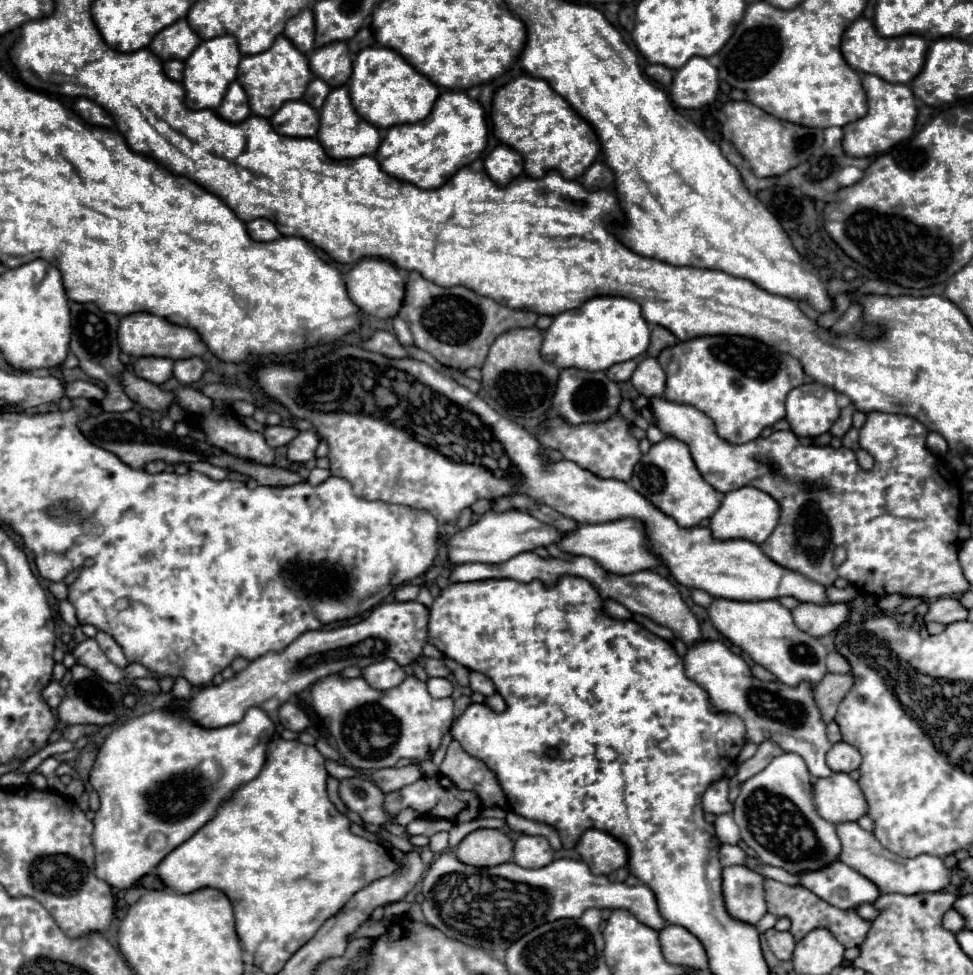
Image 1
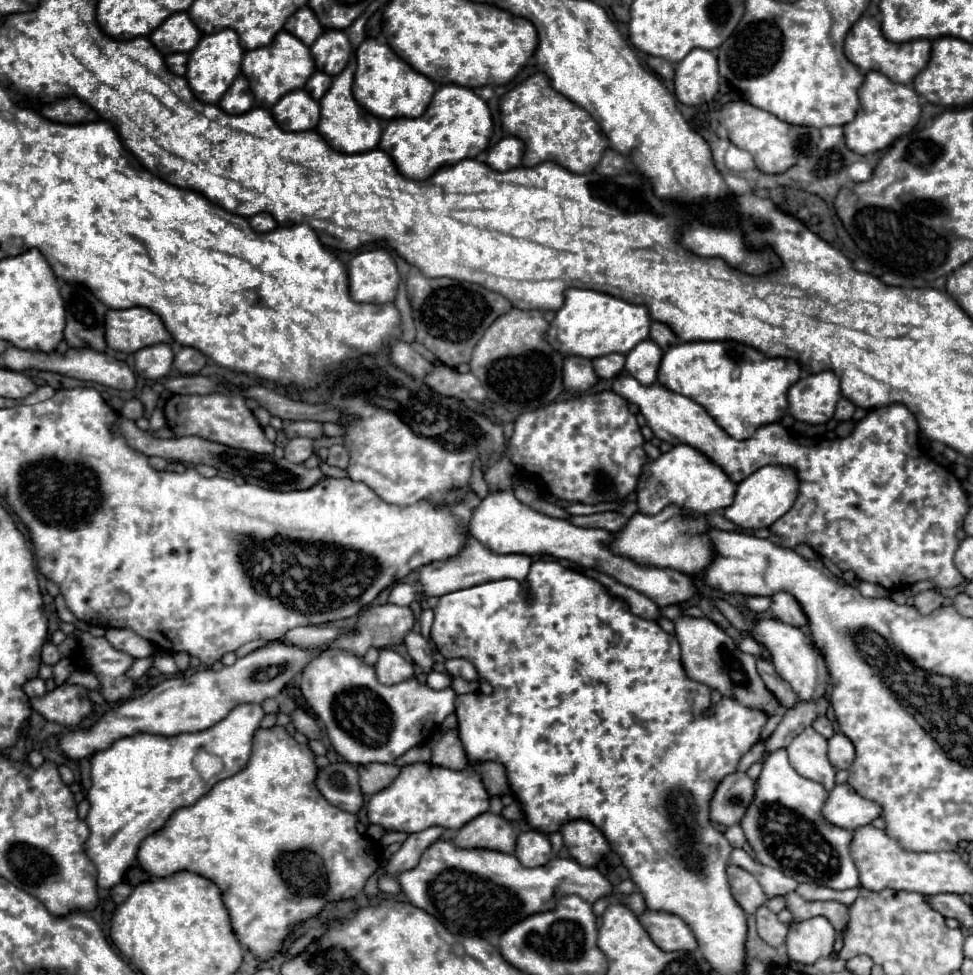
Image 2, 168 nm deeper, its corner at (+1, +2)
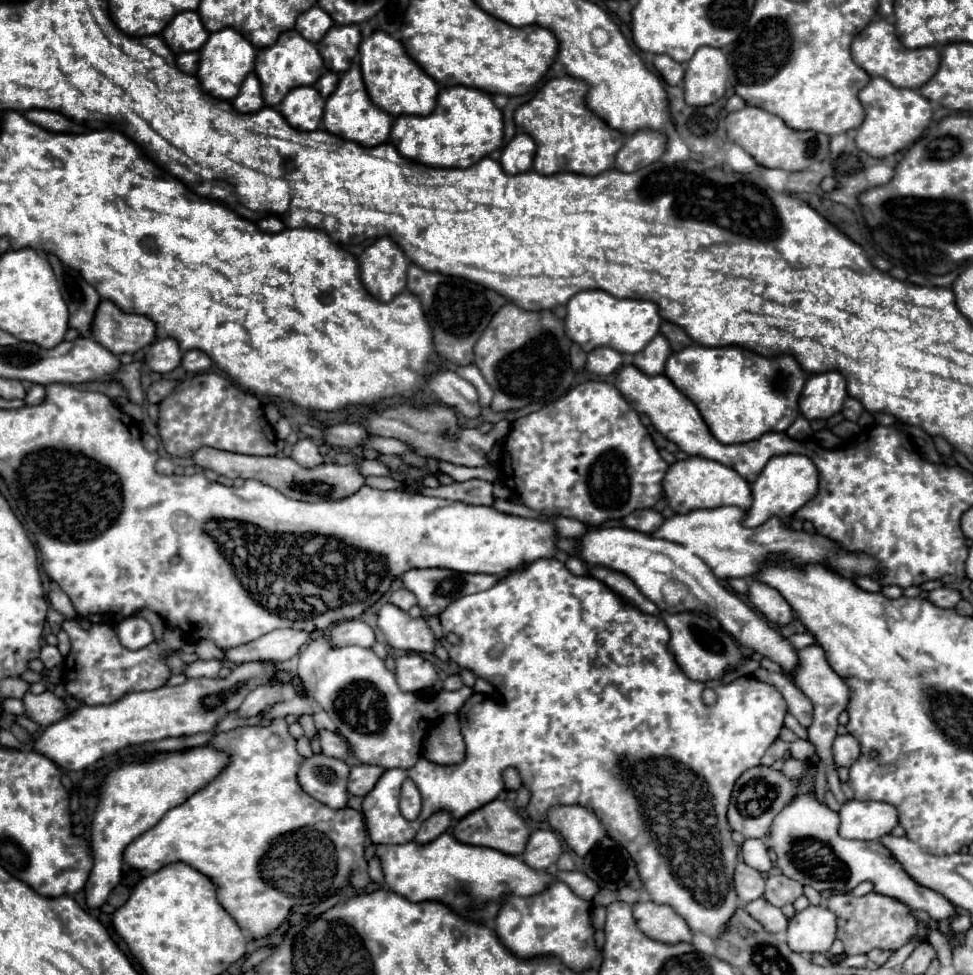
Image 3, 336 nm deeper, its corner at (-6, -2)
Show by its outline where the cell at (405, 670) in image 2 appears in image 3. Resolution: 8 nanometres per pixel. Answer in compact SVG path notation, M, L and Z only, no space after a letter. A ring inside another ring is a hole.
M411 652L395 658L395 678L403 692L419 692L433 686L437 674L429 660Z

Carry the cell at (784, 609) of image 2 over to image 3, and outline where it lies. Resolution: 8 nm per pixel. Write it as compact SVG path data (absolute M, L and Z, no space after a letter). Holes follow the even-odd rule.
M755 580L749 588L749 600L769 622L777 626L787 626L793 620L793 610L787 600L767 584Z

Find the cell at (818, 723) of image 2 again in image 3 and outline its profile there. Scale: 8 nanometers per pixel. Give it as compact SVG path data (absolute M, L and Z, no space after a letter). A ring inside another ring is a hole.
M811 644L807 648L801 648L801 650L795 650L797 654L797 664L791 672L793 680L795 680L795 686L813 702L813 722L811 726L807 728L807 734L809 734L809 742L815 744L816 753L819 754L820 759L825 763L827 767L827 784L831 792L840 804L843 804L847 799L845 798L841 790L841 781L838 775L838 767L834 762L833 754L831 752L831 744L837 736L837 716L845 710L847 702L849 702L849 688L847 684L843 682L843 678L839 678L831 666L827 664L825 660L825 654L823 650L817 646L817 644Z

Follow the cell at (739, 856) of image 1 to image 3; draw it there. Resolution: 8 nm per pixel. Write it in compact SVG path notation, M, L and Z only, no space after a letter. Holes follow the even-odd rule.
M783 874L779 876L767 876L767 886L765 886L765 900L771 902L773 906L785 906L795 902L803 894L803 886L791 878L785 878Z

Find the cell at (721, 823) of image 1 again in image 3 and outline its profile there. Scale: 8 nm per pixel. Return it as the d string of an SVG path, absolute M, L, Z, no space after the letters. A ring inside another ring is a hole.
M747 838L743 842L743 846L741 846L741 854L743 854L745 864L751 866L751 868L755 868L755 870L759 870L759 872L769 872L769 868L773 866L763 840Z

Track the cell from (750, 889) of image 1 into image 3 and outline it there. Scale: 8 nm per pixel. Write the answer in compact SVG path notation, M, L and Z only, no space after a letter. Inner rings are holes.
M739 862L735 868L735 890L737 890L739 900L743 904L749 904L763 896L763 888L765 888L763 874L747 866L745 862Z

